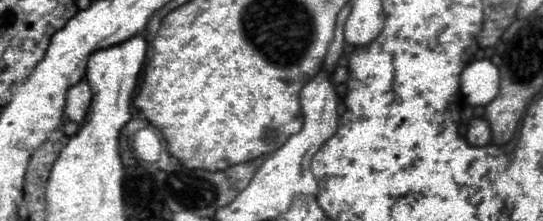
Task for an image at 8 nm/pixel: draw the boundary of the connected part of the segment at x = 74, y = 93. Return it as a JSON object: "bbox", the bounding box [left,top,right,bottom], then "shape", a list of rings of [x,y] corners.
{"bbox":[66,79,92,125],"shape":[[[84,79],[78,85],[70,87],[66,93],[66,117],[80,125],[88,113],[90,101],[92,101],[92,89]]]}

